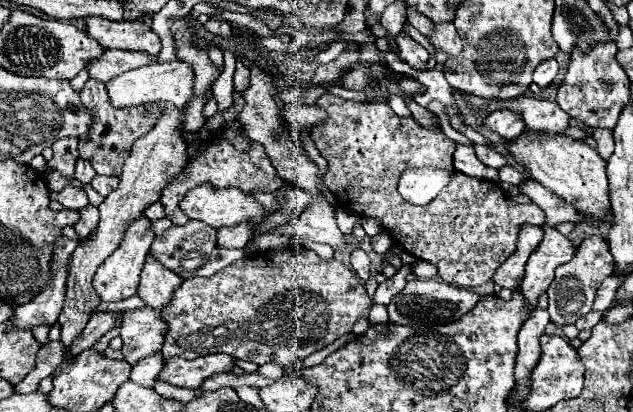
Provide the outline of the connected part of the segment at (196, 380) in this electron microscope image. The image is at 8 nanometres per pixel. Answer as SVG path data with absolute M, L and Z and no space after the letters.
M209 354L195 360L173 358L163 362L163 370L157 380L163 380L181 388L199 388L209 376L219 372L231 372L235 368L235 360L229 354Z

